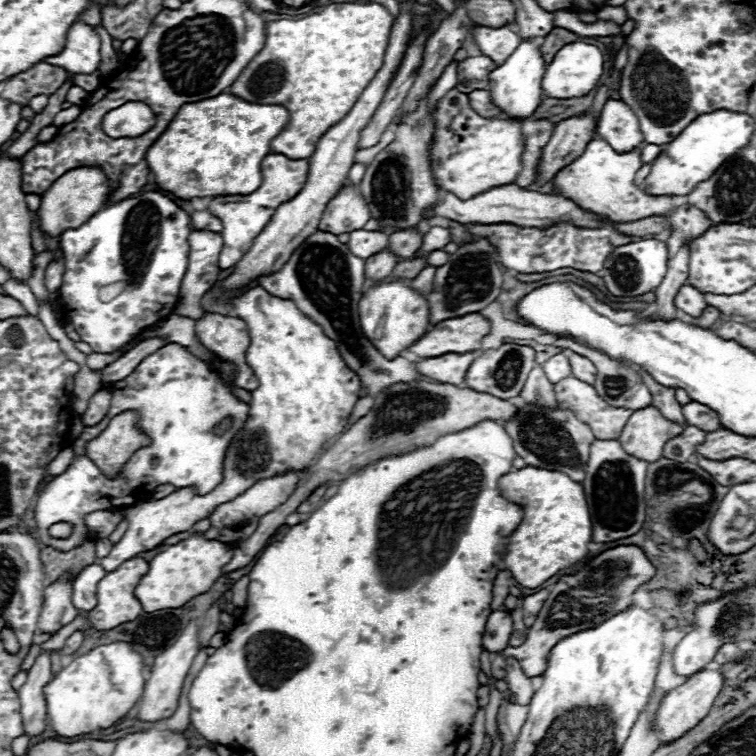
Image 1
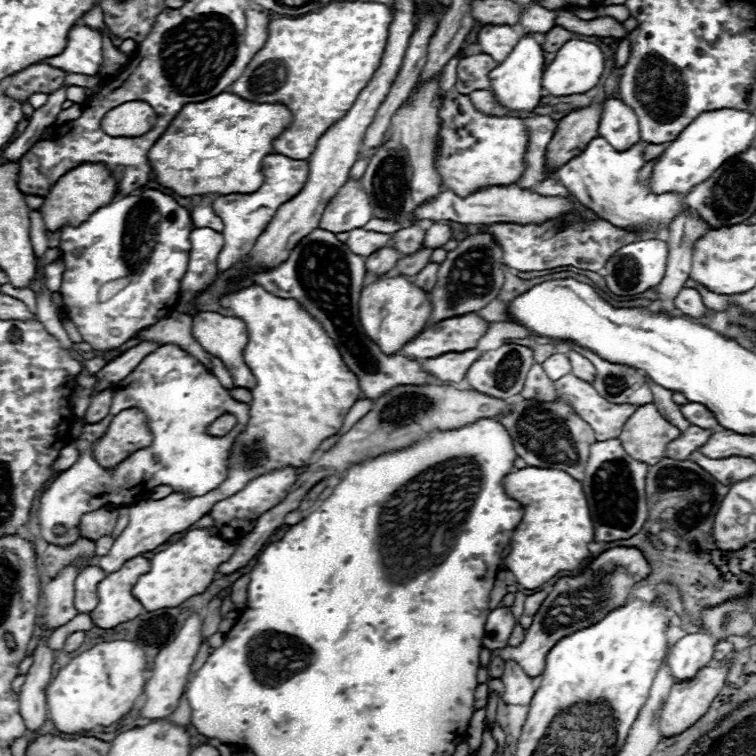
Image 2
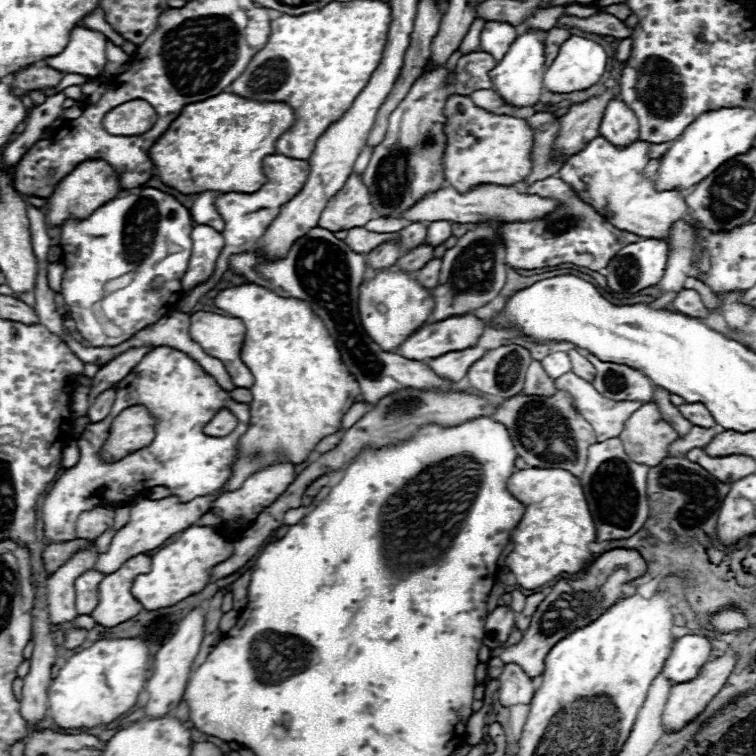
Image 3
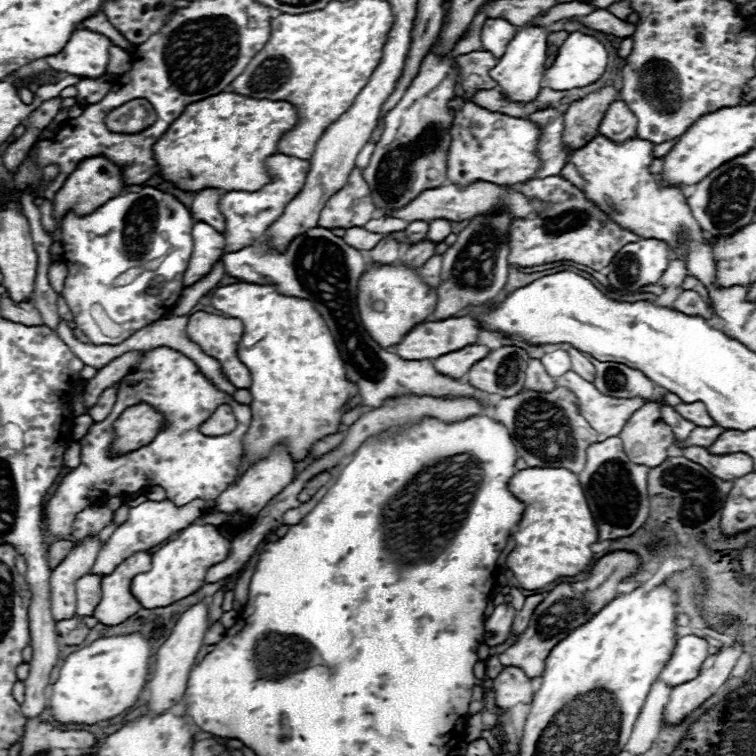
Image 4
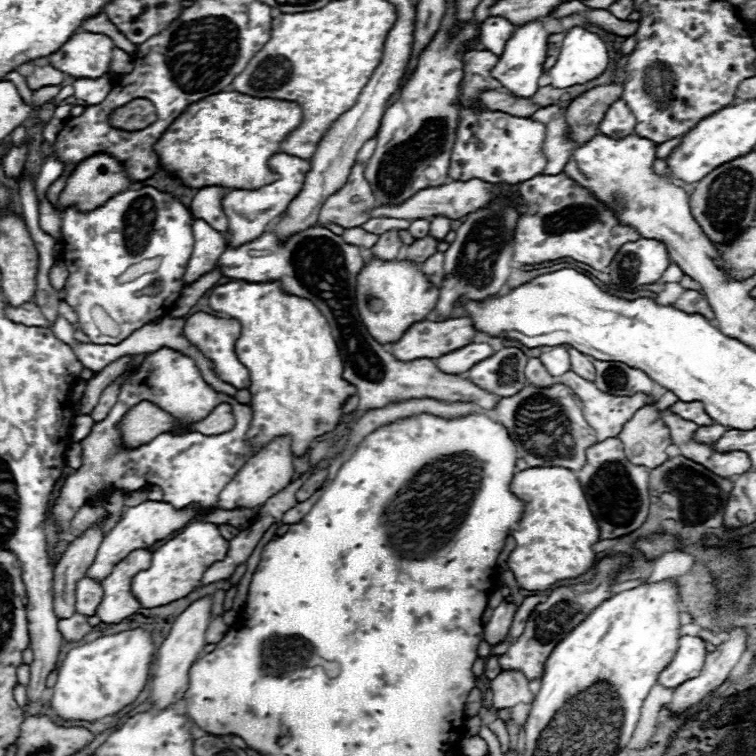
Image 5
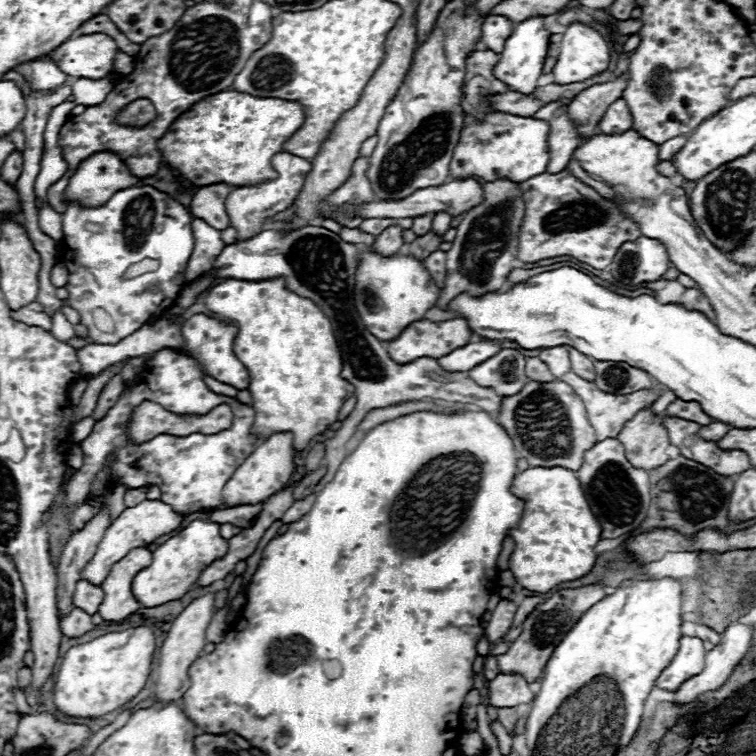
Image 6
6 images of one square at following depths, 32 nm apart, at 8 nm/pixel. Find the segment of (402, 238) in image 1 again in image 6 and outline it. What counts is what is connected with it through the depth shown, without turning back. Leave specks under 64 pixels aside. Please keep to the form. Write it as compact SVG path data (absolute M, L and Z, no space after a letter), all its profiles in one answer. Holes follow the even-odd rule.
M420 216L420 218L414 218L410 230L416 236L424 236L426 232L430 232L430 226L432 226L432 216Z

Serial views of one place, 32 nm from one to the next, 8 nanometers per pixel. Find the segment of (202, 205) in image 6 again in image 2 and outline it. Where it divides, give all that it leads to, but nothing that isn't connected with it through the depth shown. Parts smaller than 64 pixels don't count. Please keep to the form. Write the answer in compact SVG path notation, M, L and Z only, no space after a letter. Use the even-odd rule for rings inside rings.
M204 204L204 206L198 206L192 210L192 224L196 228L212 228L216 232L222 232L222 228L224 228L222 220L212 212L210 204Z

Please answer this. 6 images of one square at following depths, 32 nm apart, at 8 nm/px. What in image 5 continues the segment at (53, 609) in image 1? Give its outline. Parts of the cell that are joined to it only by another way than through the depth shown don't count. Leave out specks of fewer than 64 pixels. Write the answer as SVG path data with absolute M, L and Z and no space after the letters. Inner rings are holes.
M90 528L84 536L70 542L66 554L54 568L54 612L56 618L68 618L74 614L74 588L80 578L84 578L86 570L92 566L96 552L102 542L100 528Z

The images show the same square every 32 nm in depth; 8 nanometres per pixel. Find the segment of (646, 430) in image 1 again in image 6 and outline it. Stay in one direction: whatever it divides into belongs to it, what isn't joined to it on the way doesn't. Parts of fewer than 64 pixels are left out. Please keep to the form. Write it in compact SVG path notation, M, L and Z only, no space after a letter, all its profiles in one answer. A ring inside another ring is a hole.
M650 408L640 410L632 420L628 420L618 434L618 440L624 444L628 462L636 468L654 470L668 460L664 454L670 444L668 430L662 424L662 416L654 414Z

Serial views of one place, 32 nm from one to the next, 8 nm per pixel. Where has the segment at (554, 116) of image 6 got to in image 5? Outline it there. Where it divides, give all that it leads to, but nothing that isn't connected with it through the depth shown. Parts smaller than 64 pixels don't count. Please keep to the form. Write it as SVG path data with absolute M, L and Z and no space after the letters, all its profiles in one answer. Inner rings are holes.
M546 106L546 108L540 108L538 112L534 112L530 118L536 122L542 122L546 126L546 136L544 136L544 144L542 144L542 152L546 156L546 166L544 166L544 172L540 172L540 174L562 172L564 166L568 164L568 160L572 156L572 148L574 148L574 142L570 142L566 138L568 126L566 126L564 112L558 110L558 106Z

